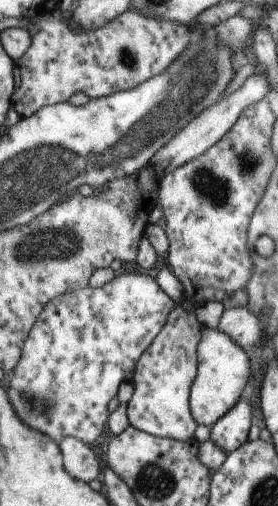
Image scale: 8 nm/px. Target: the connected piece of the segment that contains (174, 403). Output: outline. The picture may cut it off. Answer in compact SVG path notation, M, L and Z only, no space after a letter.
M181 302L177 303L177 306L173 307L173 316L169 316L169 324L165 324L165 332L161 332L161 336L157 336L157 340L152 340L153 348L149 348L149 352L145 352L145 356L141 356L141 364L136 364L133 369L133 374L129 380L133 387L128 404L129 427L158 437L192 442L197 424L193 420L191 406L188 404L188 394L196 375L196 346L200 339L202 327L196 319L195 308L196 306L192 305L191 310L186 311L181 306Z

